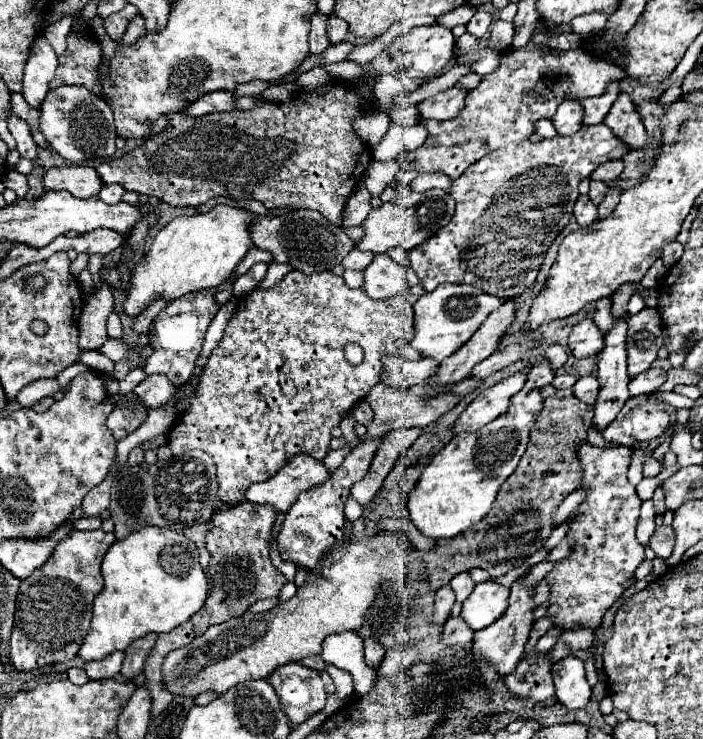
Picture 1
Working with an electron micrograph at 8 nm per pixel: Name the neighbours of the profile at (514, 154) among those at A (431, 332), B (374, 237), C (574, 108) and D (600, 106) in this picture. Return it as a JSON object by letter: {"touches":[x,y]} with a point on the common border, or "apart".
{"A":{"touches":[470,286]},"B":{"touches":[440,227]},"C":{"touches":[570,135]},"D":{"touches":[592,124]}}

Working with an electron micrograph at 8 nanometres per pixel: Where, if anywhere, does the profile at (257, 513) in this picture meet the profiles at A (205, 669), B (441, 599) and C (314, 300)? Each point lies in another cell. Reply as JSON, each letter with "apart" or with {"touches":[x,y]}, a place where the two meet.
{"A":{"touches":[221,622]},"B":"apart","C":{"touches":[232,504]}}

